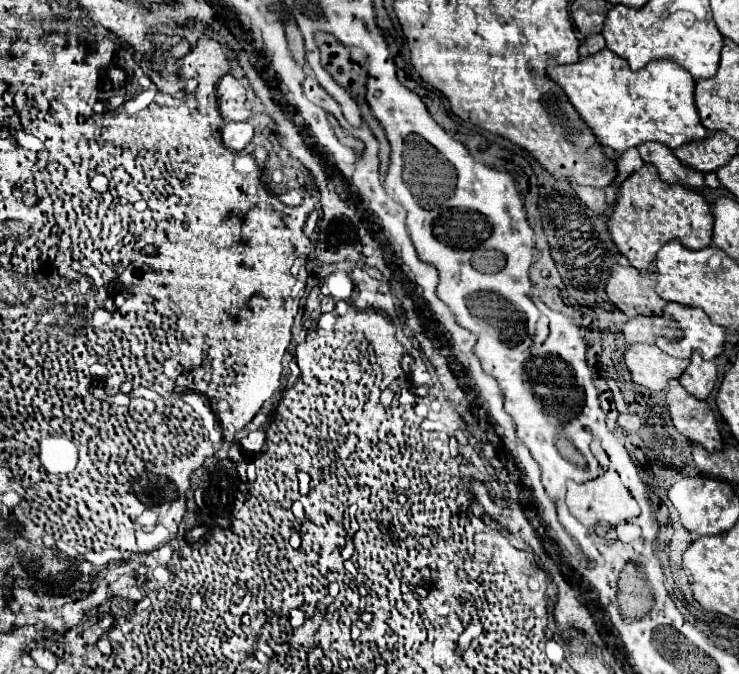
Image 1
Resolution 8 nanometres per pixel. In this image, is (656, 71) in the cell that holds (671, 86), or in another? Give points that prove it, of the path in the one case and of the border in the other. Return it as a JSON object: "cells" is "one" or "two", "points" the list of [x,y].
{"cells":"one","points":[[673,85]]}

